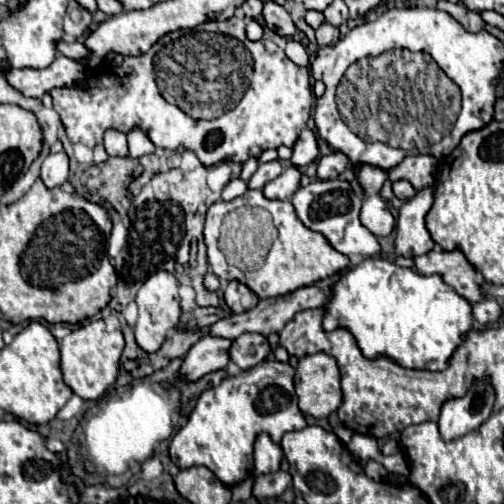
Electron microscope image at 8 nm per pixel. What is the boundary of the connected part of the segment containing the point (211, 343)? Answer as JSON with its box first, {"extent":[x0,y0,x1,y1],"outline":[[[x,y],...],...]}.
{"extent":[178,334,230,382],"outline":[[[210,334],[202,336],[182,358],[178,378],[182,382],[196,382],[210,372],[222,370],[230,360],[228,348],[230,348],[230,340],[210,336]]]}

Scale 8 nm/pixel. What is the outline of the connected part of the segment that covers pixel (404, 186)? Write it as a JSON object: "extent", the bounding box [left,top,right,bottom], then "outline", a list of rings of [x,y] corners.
{"extent":[392,180,416,200],"outline":[[[398,180],[398,182],[392,184],[392,188],[394,188],[396,198],[400,198],[400,200],[408,200],[408,198],[414,196],[414,192],[416,192],[408,180]]]}

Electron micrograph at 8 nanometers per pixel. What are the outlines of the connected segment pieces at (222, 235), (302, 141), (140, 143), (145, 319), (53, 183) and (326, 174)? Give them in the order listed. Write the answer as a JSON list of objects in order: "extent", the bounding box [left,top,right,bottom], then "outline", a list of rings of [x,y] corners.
[{"extent":[204,188,350,300],"outline":[[[250,188],[238,200],[220,200],[210,206],[204,226],[204,242],[212,272],[224,282],[244,282],[262,300],[310,286],[316,280],[342,272],[350,262],[348,256],[334,252],[322,234],[306,228],[298,220],[290,202],[268,200],[262,192]]]},{"extent":[290,128,318,168],"outline":[[[304,128],[304,130],[300,132],[294,148],[292,148],[292,158],[290,158],[290,162],[300,168],[300,166],[308,166],[310,162],[314,162],[316,156],[318,156],[316,138],[314,138],[312,130]]]},{"extent":[128,130,156,158],"outline":[[[142,130],[128,132],[128,148],[130,148],[130,158],[142,158],[146,154],[154,154],[156,148],[148,140],[148,136]]]},{"extent":[134,270,180,354],"outline":[[[166,270],[156,272],[142,284],[142,288],[136,294],[138,322],[134,326],[134,332],[136,332],[136,342],[144,352],[150,352],[150,354],[158,352],[166,340],[168,330],[178,326],[178,320],[180,320],[180,304],[178,302],[180,302],[178,300],[178,280],[170,272],[166,272]]]},{"extent":[40,152,68,190],"outline":[[[66,152],[48,154],[42,162],[40,178],[48,190],[62,186],[68,180],[68,156],[66,156]]]},{"extent":[318,156,342,180],"outline":[[[324,156],[318,162],[318,178],[320,180],[334,180],[342,172],[342,160],[338,156]]]}]

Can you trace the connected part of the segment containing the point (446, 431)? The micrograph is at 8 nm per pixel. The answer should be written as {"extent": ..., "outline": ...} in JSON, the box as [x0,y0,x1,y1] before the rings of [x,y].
{"extent":[440,378,496,440],"outline":[[[478,378],[460,398],[450,398],[440,410],[440,434],[444,440],[454,440],[476,430],[492,412],[496,400],[494,386],[488,378]]]}

